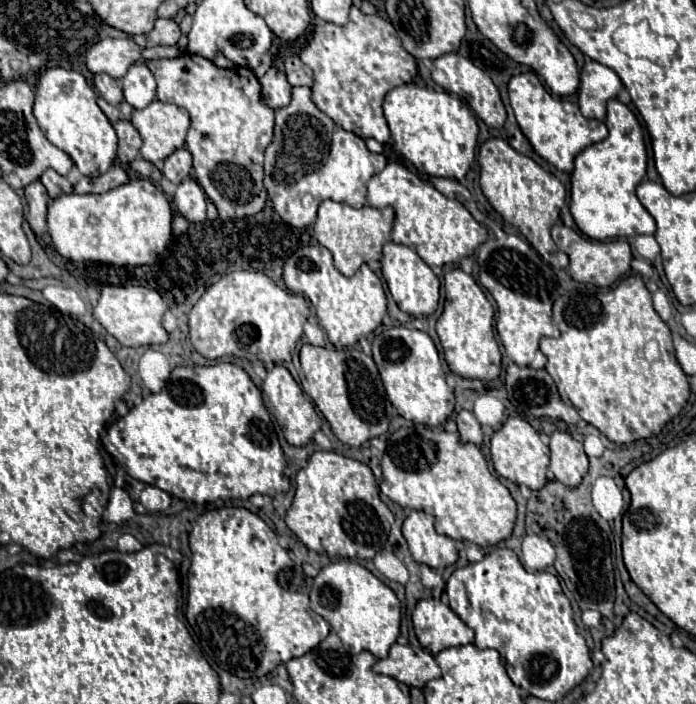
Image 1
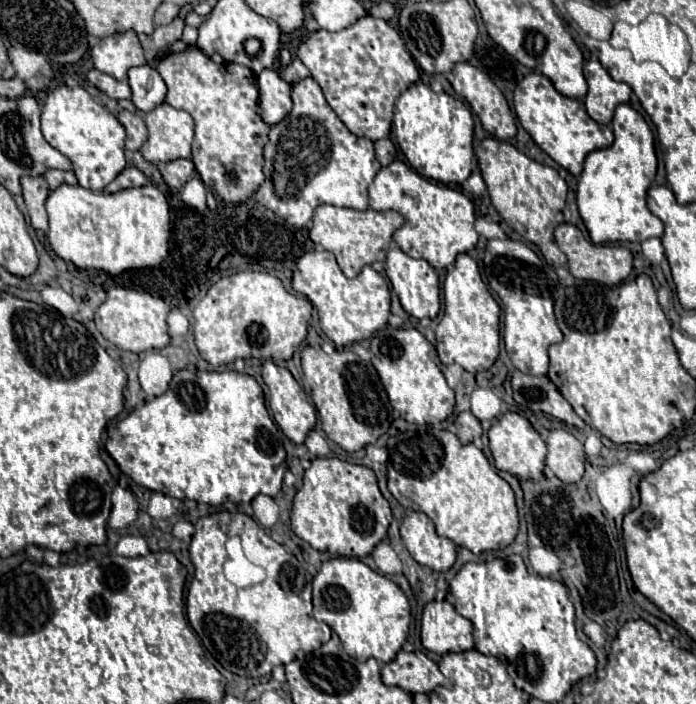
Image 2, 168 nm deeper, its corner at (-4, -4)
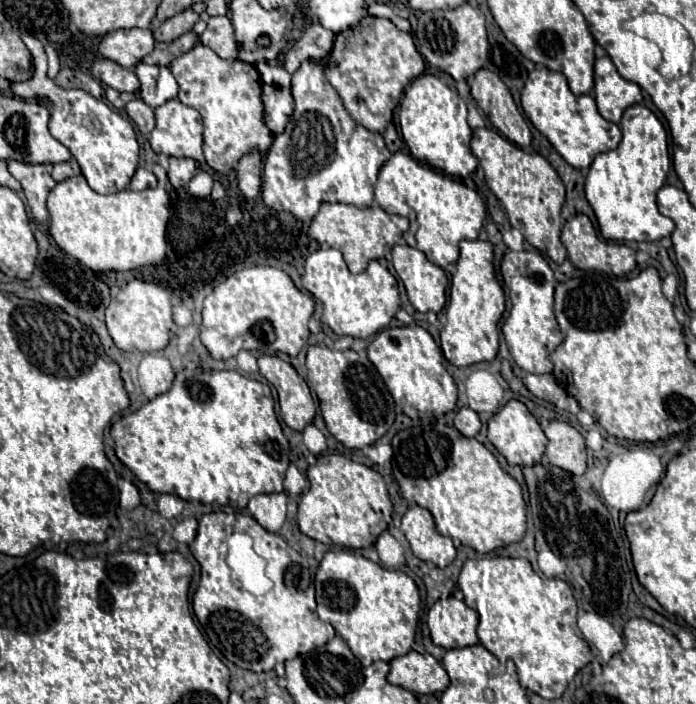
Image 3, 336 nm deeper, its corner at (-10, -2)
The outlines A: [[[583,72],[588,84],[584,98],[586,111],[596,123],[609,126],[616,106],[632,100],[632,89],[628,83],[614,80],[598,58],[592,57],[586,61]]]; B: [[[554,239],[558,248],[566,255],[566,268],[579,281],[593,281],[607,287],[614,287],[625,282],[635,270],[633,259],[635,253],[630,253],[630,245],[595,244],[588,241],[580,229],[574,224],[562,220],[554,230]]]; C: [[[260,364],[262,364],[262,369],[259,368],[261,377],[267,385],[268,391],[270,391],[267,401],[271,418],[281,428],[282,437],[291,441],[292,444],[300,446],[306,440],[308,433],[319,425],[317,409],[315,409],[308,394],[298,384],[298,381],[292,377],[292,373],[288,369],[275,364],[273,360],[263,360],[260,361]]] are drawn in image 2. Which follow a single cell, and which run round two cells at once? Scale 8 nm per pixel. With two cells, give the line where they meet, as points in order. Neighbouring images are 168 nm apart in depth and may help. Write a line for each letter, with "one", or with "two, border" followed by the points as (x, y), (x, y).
A: one
B: one
C: one

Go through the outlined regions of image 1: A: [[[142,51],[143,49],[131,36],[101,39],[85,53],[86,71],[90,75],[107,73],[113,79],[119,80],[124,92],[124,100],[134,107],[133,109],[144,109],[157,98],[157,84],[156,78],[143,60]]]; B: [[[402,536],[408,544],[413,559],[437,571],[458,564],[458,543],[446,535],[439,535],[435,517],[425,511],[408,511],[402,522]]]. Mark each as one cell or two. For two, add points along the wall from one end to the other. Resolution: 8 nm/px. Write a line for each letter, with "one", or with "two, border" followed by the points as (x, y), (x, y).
A: two, border (143, 61), (134, 62), (120, 80)
B: one

